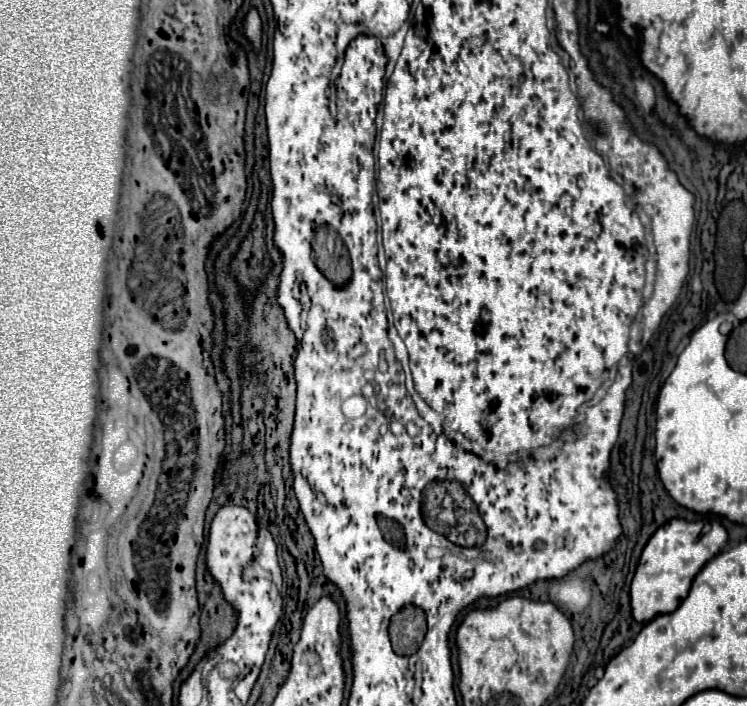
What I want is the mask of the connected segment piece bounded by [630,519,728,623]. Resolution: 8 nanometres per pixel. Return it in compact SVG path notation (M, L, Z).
M672 519L666 525L662 525L646 543L636 573L632 577L630 585L630 607L632 617L638 623L648 623L658 615L672 613L680 601L688 595L690 583L696 577L696 573L706 565L708 559L718 555L722 551L722 545L726 545L726 529L720 521L714 521L710 531L702 531L704 523L688 523L684 519Z

